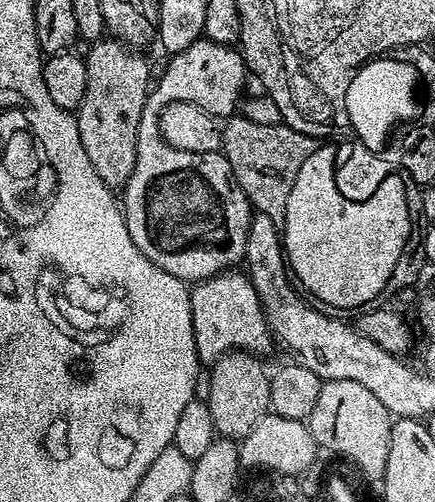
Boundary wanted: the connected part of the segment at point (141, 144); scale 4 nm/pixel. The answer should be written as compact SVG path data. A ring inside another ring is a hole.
M205 39L192 43L192 47L188 47L184 51L173 54L169 60L166 70L162 73L162 78L159 81L157 78L156 84L147 95L146 106L140 115L140 131L136 143L136 167L121 190L120 208L126 219L128 235L132 235L132 243L136 243L136 247L140 247L140 251L149 261L156 263L156 267L168 271L168 275L176 275L176 279L187 283L197 283L243 264L252 206L241 187L206 189L206 193L174 193L174 189L166 189L166 177L158 177L158 173L166 173L166 165L170 165L170 169L190 169L190 165L194 165L194 169L202 169L202 173L206 173L206 165L202 165L202 161L198 161L198 153L178 150L165 141L159 129L159 117L162 109L168 107L172 102L190 101L192 104L199 105L215 119L229 118L243 100L242 88L246 85L246 77L248 81L248 70L246 60L243 59L237 48Z

